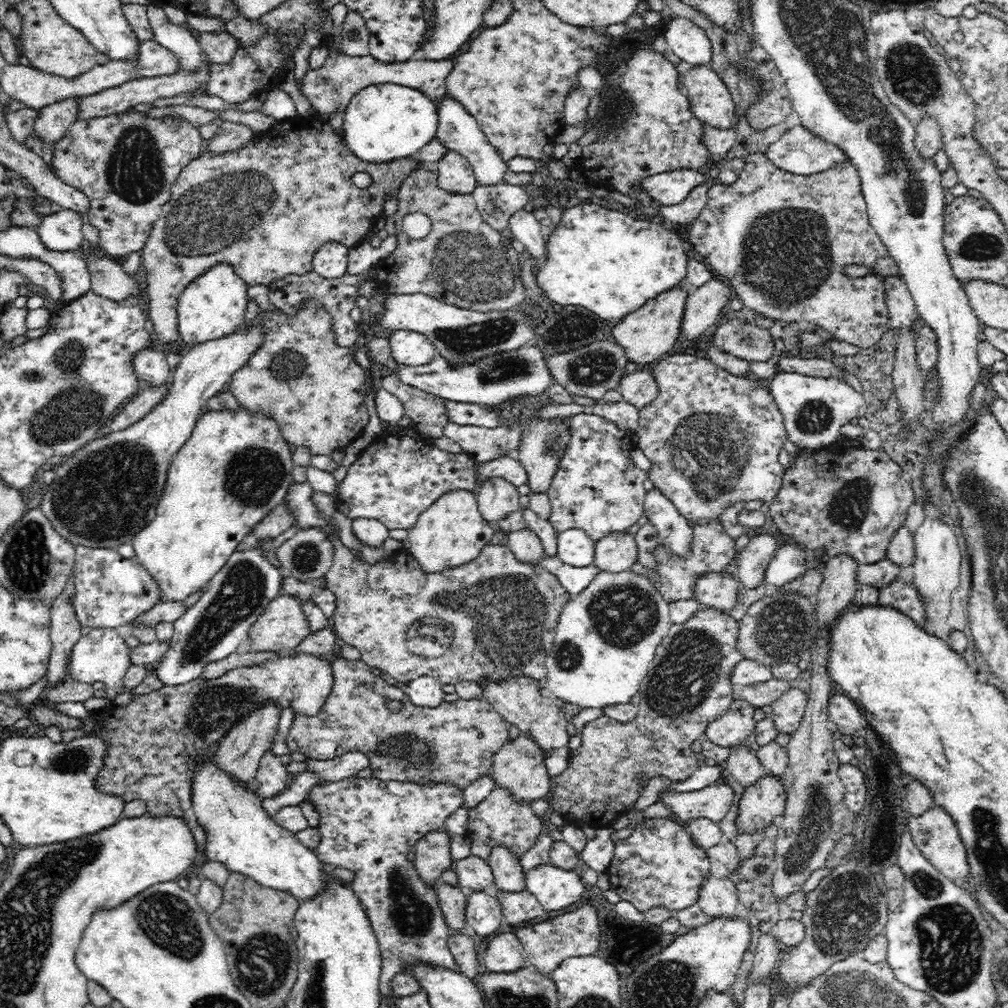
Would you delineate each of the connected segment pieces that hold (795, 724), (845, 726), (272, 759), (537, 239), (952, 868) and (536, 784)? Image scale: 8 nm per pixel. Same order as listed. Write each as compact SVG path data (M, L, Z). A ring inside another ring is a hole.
M790 688L772 706L770 715L777 732L790 734L798 730L807 706L808 696L803 690Z
M835 695L829 700L827 713L829 719L837 724L840 733L853 734L864 726L862 713L855 702L845 695Z
M266 750L253 781L259 796L264 799L278 796L286 790L286 780L288 772L280 757L271 750Z
M526 210L516 212L510 220L508 228L518 242L524 244L530 256L536 260L544 253L544 227L536 220L533 212Z
M934 805L917 816L907 816L909 834L921 853L944 875L955 882L964 882L970 874L966 849L955 819L944 808Z
M520 733L518 738L505 741L500 746L500 750L496 751L490 774L495 779L497 786L510 789L516 799L530 804L538 798L544 798L550 790L552 780L546 770L546 759L547 755L543 752L538 741L530 735Z

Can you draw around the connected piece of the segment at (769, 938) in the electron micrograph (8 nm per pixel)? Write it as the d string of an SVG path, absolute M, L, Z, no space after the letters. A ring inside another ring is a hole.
M772 932L760 937L754 964L751 970L751 982L761 982L771 979L776 968L776 961L779 959L778 940Z

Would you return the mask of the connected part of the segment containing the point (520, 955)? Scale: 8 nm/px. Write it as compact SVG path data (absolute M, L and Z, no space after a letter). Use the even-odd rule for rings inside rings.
M512 931L500 933L488 942L484 952L486 972L514 972L528 964L527 956L524 945Z

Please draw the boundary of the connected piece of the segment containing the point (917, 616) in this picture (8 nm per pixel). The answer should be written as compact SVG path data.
M894 580L889 585L879 589L878 603L882 606L892 607L900 611L914 623L924 624L925 612L921 606L920 598L912 584Z

